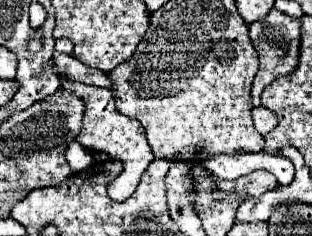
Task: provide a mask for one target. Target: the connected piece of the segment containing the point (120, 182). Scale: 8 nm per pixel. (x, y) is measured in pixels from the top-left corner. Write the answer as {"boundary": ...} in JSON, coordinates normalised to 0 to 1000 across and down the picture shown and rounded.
{"boundary":[[[192,343],[192,369],[231,386],[237,403],[250,403],[256,419],[276,428],[269,521],[263,521],[263,555],[244,581],[244,597],[256,614],[276,614],[288,640],[333,640],[359,674],[385,674],[397,691],[391,742],[349,775],[343,814],[365,852],[410,843],[429,818],[429,801],[449,767],[449,742],[462,733],[474,691],[494,674],[494,657],[474,623],[474,597],[468,597],[468,555],[455,547],[455,530],[442,530],[442,504],[378,479],[372,445],[365,445],[365,403],[353,377],[263,360],[256,343]]]}

